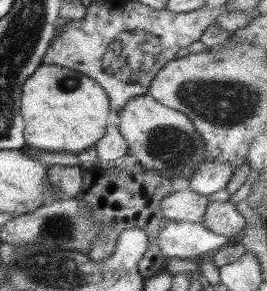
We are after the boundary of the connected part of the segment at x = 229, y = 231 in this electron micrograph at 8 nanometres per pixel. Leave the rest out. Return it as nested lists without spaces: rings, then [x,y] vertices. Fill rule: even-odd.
[[[209,201],[202,225],[215,234],[232,239],[244,229],[244,221],[230,201]]]

